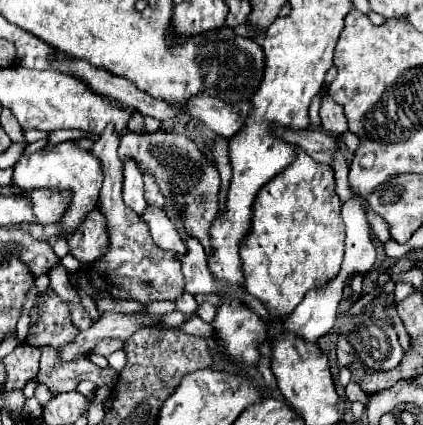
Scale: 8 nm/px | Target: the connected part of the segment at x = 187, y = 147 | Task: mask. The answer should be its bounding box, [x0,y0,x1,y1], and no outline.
[119,129,221,243]

